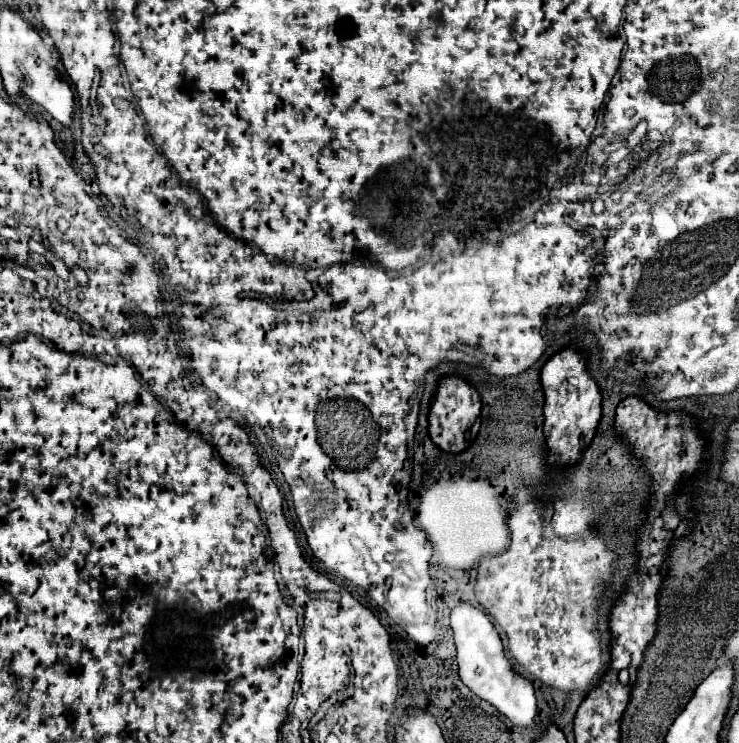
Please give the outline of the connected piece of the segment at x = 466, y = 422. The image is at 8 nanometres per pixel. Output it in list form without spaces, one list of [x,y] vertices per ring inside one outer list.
[[[456,376],[442,378],[438,384],[438,392],[432,402],[432,408],[430,408],[428,422],[430,422],[430,428],[428,428],[430,438],[440,450],[450,452],[450,454],[464,452],[474,442],[474,438],[478,436],[478,430],[480,430],[480,396],[478,396],[478,392],[472,388],[472,384],[468,384],[462,378],[456,378]]]

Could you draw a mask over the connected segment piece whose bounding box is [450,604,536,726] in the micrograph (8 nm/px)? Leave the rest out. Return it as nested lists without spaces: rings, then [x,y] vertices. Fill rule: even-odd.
[[[458,604],[450,614],[450,626],[454,630],[456,662],[460,680],[482,700],[496,706],[512,724],[532,726],[536,716],[536,698],[532,684],[514,672],[510,660],[504,656],[500,636],[486,614],[470,604]]]

